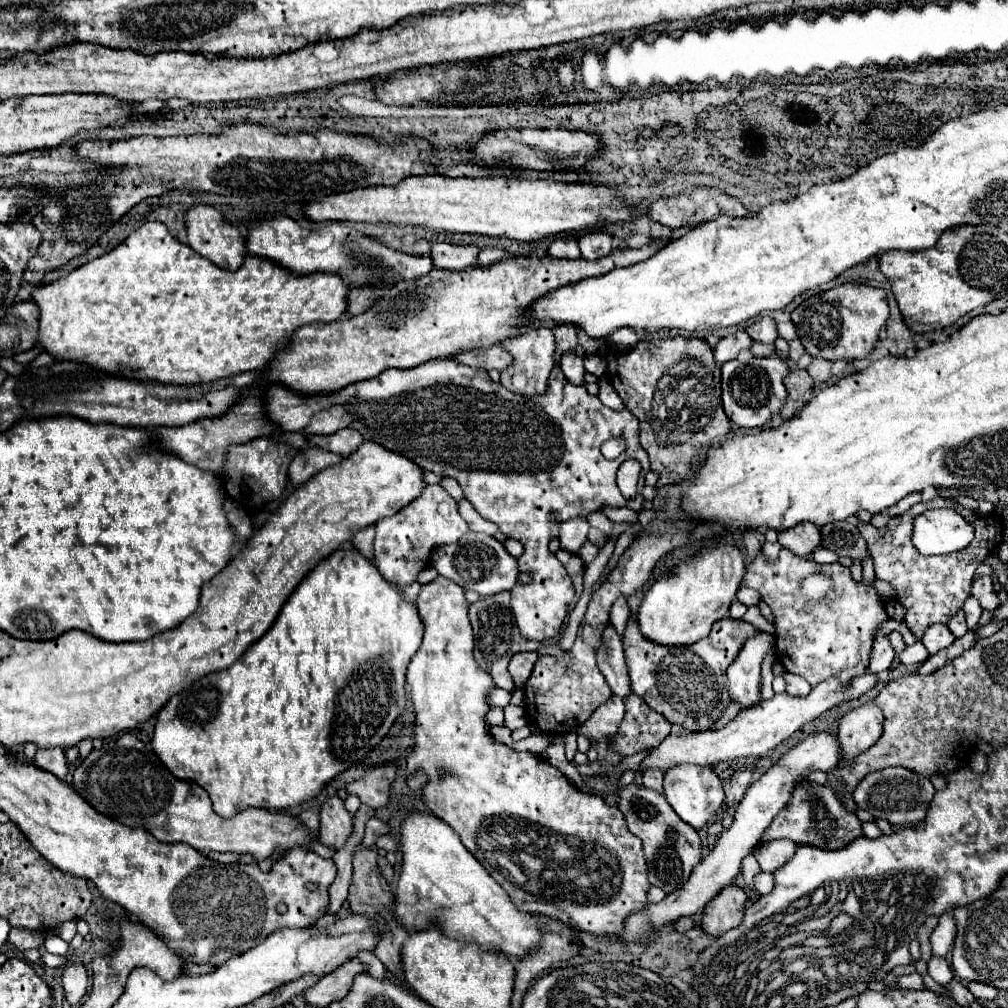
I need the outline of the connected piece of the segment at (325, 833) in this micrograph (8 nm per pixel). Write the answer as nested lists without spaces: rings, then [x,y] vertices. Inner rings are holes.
[[[339,796],[329,798],[321,808],[321,828],[319,840],[333,850],[341,850],[347,844],[347,838],[353,832],[355,816],[345,810],[343,800]]]

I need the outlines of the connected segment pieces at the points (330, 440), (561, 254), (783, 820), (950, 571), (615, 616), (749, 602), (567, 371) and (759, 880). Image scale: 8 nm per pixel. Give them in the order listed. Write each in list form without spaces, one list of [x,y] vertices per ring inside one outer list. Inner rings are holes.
[[[343,428],[335,434],[329,434],[329,436],[305,436],[311,444],[323,448],[323,450],[329,450],[329,452],[335,452],[335,454],[341,454],[341,456],[349,456],[357,450],[357,446],[363,442],[363,436],[359,436],[353,428]]]
[[[573,236],[553,240],[549,244],[549,248],[547,248],[547,254],[551,258],[569,258],[569,260],[581,258],[581,252],[579,252],[579,246],[577,246],[577,238],[573,238]]]
[[[803,780],[793,790],[791,802],[777,814],[775,824],[765,830],[763,840],[767,842],[777,838],[789,838],[799,846],[841,850],[859,836],[863,836],[861,820],[853,812],[845,810],[839,796],[833,794],[833,790],[829,790],[825,784],[809,784],[809,780]]]
[[[937,496],[930,501],[915,504],[905,514],[891,518],[889,524],[881,530],[871,524],[863,524],[863,522],[859,524],[859,532],[863,534],[869,546],[869,556],[873,560],[875,574],[879,580],[885,580],[893,586],[895,600],[905,608],[905,624],[917,640],[923,638],[925,630],[931,624],[939,624],[939,622],[947,624],[949,618],[957,610],[961,610],[963,602],[971,596],[971,578],[975,576],[979,564],[983,564],[987,554],[991,556],[997,552],[1001,544],[1001,536],[1003,536],[1003,526],[1005,526],[1005,520],[1001,514],[987,514],[987,518],[983,518],[971,510],[962,509],[949,498],[946,498],[946,501],[944,499]],[[945,507],[956,509],[967,521],[971,522],[971,526],[975,526],[975,538],[962,551],[943,554],[943,556],[921,556],[919,550],[911,542],[913,520],[927,510]]]
[[[619,598],[619,600],[613,604],[613,608],[611,608],[611,624],[613,624],[613,628],[617,630],[617,634],[619,634],[621,638],[623,638],[623,630],[625,630],[625,626],[627,626],[629,618],[631,618],[631,610],[629,610],[629,606],[627,606],[627,600],[625,600],[625,598]]]
[[[741,586],[737,590],[737,600],[741,600],[745,606],[753,606],[753,604],[759,602],[759,594],[755,590],[751,590],[751,588],[743,588]]]
[[[573,352],[563,354],[563,360],[561,360],[561,370],[563,370],[563,374],[567,376],[567,380],[569,380],[569,382],[573,382],[575,386],[577,386],[577,384],[585,384],[583,358],[575,356]]]
[[[759,872],[759,874],[755,876],[755,888],[757,888],[757,892],[761,892],[761,894],[771,894],[773,886],[775,886],[775,878],[773,878],[771,872]]]

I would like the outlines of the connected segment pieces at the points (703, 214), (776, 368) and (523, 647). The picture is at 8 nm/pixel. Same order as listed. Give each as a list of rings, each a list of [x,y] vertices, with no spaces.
[[[695,188],[675,198],[661,198],[651,206],[651,220],[669,228],[695,228],[717,216],[747,218],[749,212],[737,198],[721,194],[715,188]]]
[[[779,356],[771,358],[747,358],[747,360],[731,360],[725,362],[723,368],[723,408],[727,418],[743,428],[759,428],[771,422],[773,414],[779,414],[779,408],[787,400],[787,390],[783,378],[787,376],[789,368],[785,360]]]
[[[499,592],[495,596],[483,598],[475,604],[471,604],[469,608],[469,618],[473,624],[473,636],[475,636],[475,660],[477,664],[491,674],[493,682],[497,688],[503,688],[507,692],[513,692],[515,684],[513,678],[507,670],[507,664],[511,660],[513,654],[517,652],[527,652],[527,650],[535,650],[537,646],[531,646],[531,640],[523,638],[519,634],[519,628],[515,626],[515,616],[511,612],[511,604],[509,604],[509,592]]]

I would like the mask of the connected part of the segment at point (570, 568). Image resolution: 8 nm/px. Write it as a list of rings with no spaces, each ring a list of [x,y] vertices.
[[[559,550],[557,558],[559,558],[559,562],[563,562],[563,566],[567,568],[567,574],[571,576],[571,580],[575,584],[575,600],[577,600],[579,594],[581,594],[581,586],[583,586],[583,568],[585,568],[585,564],[577,554],[567,554],[565,550]]]

